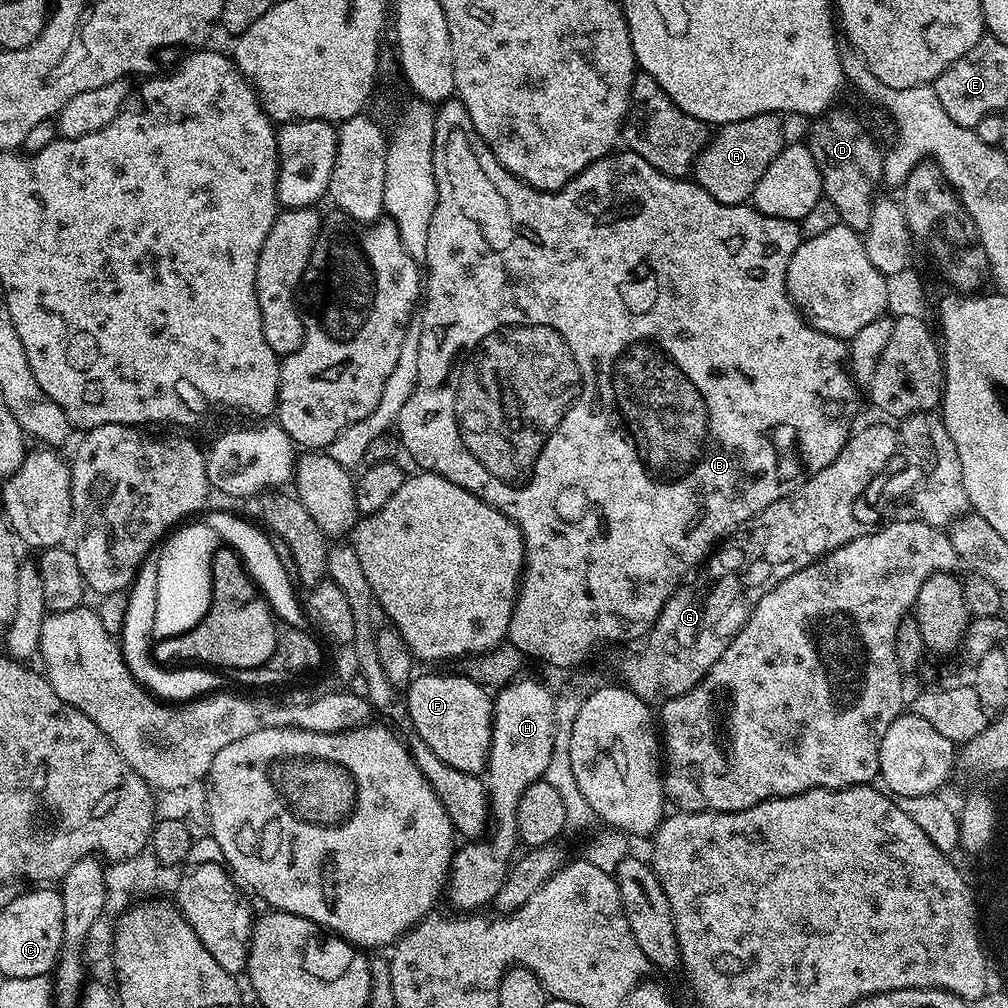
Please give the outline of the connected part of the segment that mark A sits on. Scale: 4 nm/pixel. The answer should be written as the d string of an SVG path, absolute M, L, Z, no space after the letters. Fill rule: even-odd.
M771 112L746 118L742 122L719 125L695 162L695 183L723 204L748 204L758 178L766 174L766 166L770 166L770 162L774 162L784 149L786 137L780 120L783 119L777 113Z

